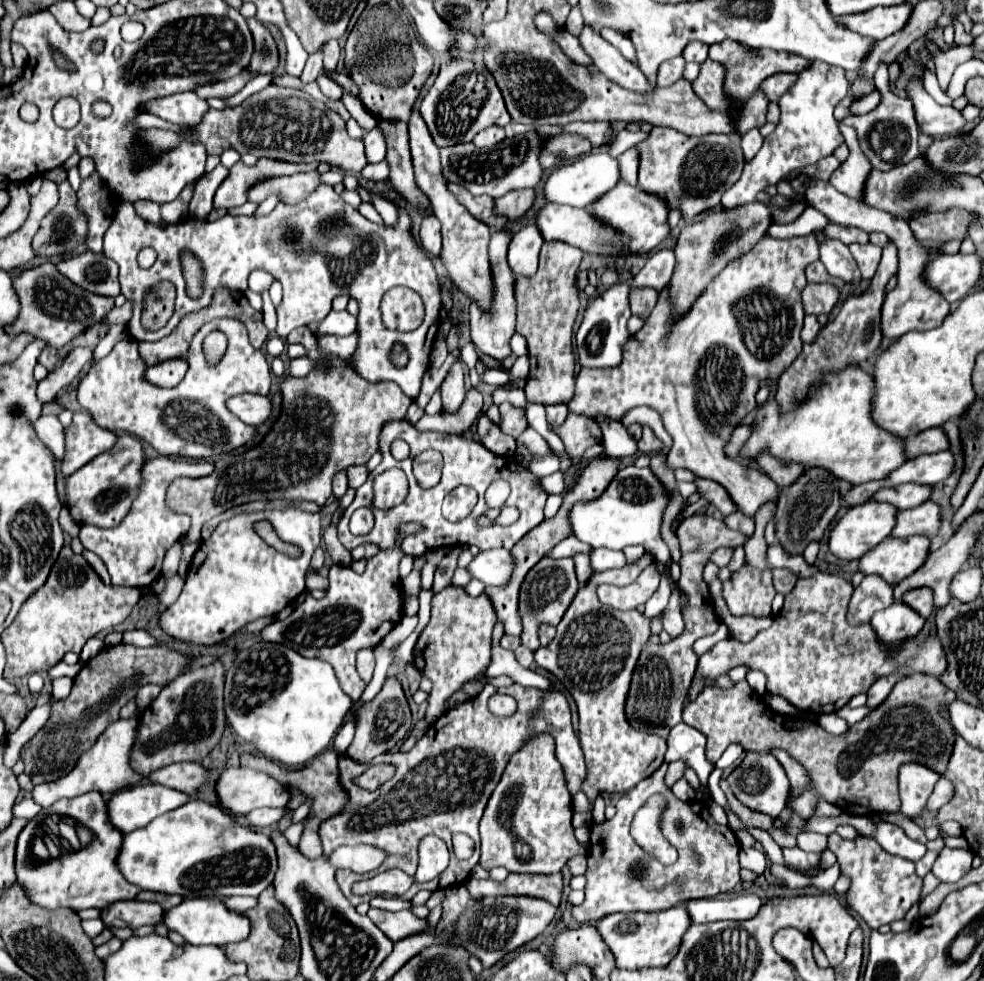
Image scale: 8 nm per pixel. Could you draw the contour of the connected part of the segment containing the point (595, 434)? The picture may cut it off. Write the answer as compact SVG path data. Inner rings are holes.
M571 414L567 416L565 424L559 428L553 428L559 438L565 444L565 450L571 458L581 458L583 452L595 444L601 442L601 428L597 424L595 418L585 418L585 416L577 416Z

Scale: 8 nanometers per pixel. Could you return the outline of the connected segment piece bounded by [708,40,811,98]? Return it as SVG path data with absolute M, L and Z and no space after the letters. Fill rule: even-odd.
M723 40L723 42L711 45L708 57L720 64L725 64L725 68L729 70L729 78L725 78L727 80L725 86L729 86L729 94L733 94L733 98L739 96L739 86L759 86L771 74L777 74L777 72L795 72L795 74L799 74L801 70L811 66L811 62L807 58L801 58L797 54L781 54L777 50L751 50L749 52L733 40Z

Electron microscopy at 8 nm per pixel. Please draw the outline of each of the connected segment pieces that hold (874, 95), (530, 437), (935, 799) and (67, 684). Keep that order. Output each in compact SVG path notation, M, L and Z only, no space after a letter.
M873 90L869 96L865 96L861 102L853 102L851 104L851 114L867 114L871 110L875 110L881 102L881 92Z
M527 428L519 438L517 438L517 446L525 446L529 452L533 452L533 454L537 454L537 456L549 456L551 452L551 448L549 448L549 444L533 430L533 428Z
M941 776L939 782L937 782L937 786L935 786L935 790L933 790L933 794L929 796L927 810L937 812L943 804L947 804L947 802L953 798L953 794L955 794L955 788L953 788L951 780L947 780L945 776Z
M61 676L61 678L53 680L53 692L51 692L49 700L61 700L61 698L65 698L71 692L71 682L73 680L69 676Z

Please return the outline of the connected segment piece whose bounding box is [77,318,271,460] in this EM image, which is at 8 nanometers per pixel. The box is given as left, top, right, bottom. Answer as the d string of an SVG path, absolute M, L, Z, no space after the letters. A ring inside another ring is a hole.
M217 318L211 320L207 324L203 324L199 328L199 332L195 334L193 342L191 342L191 350L189 350L189 370L185 374L185 378L175 386L175 388L159 388L155 384L151 384L145 378L145 370L147 364L141 360L139 352L137 352L137 340L131 336L125 336L123 340L119 340L113 350L99 360L89 372L87 376L81 380L79 388L77 388L77 402L93 416L93 420L97 422L97 426L111 430L111 432L129 432L137 438L147 440L161 456L173 456L173 458L191 458L191 460L205 460L205 458L213 458L213 454L227 454L239 446L245 446L247 442L253 440L255 436L255 428L241 422L227 406L225 402L237 394L243 392L257 392L257 390L269 390L271 386L271 366L265 358L265 354L257 348L251 346L249 336L245 326L235 320L235 318ZM211 330L223 330L229 338L229 346L225 356L221 358L219 364L209 366L205 356L203 356L203 338L211 332Z

